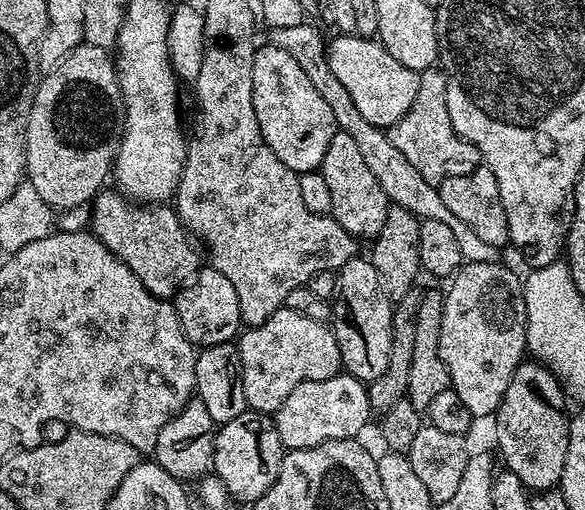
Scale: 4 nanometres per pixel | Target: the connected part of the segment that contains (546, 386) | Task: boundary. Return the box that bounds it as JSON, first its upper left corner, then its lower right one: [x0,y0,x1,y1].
[493,361,569,494]

